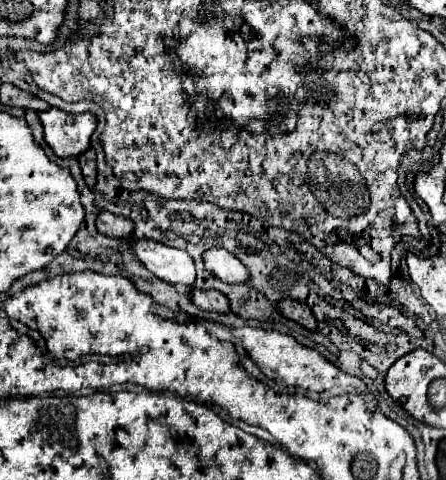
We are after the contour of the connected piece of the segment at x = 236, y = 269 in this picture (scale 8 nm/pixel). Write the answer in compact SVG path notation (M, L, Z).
M214 248L204 254L206 270L226 284L244 284L250 278L248 268L224 248Z

